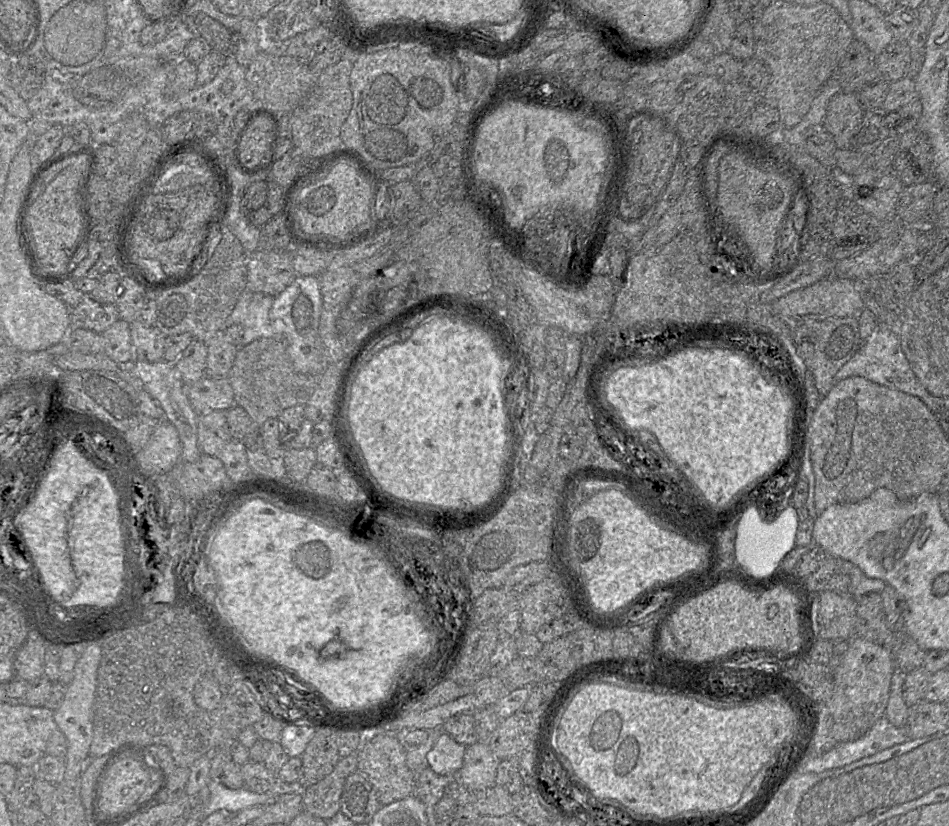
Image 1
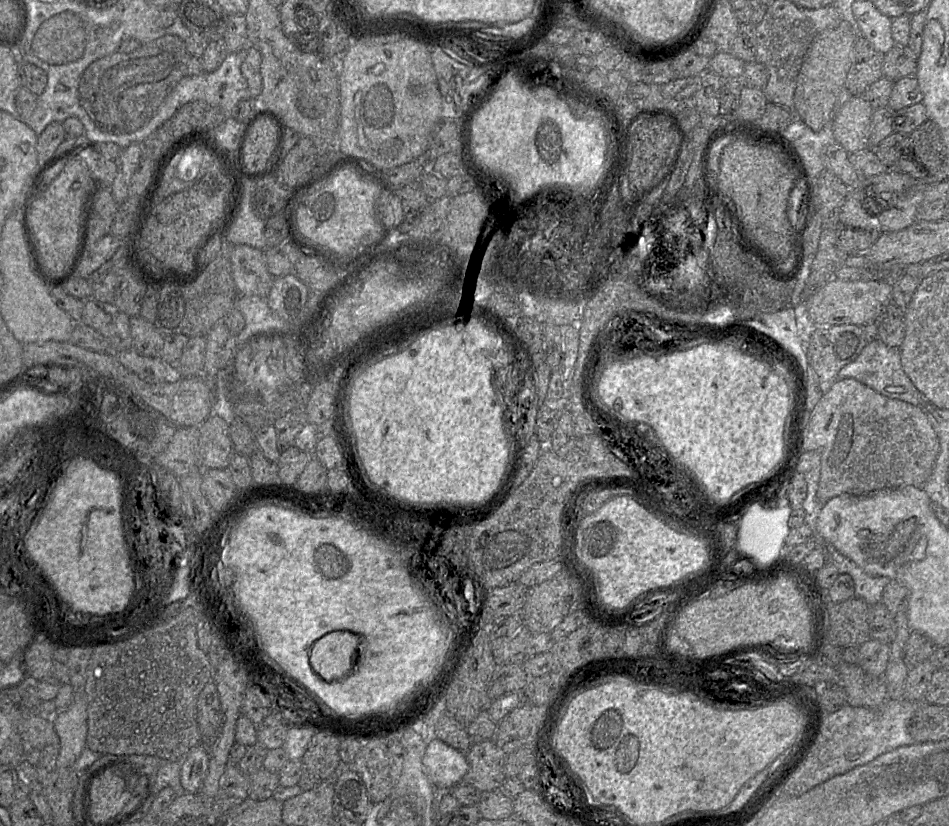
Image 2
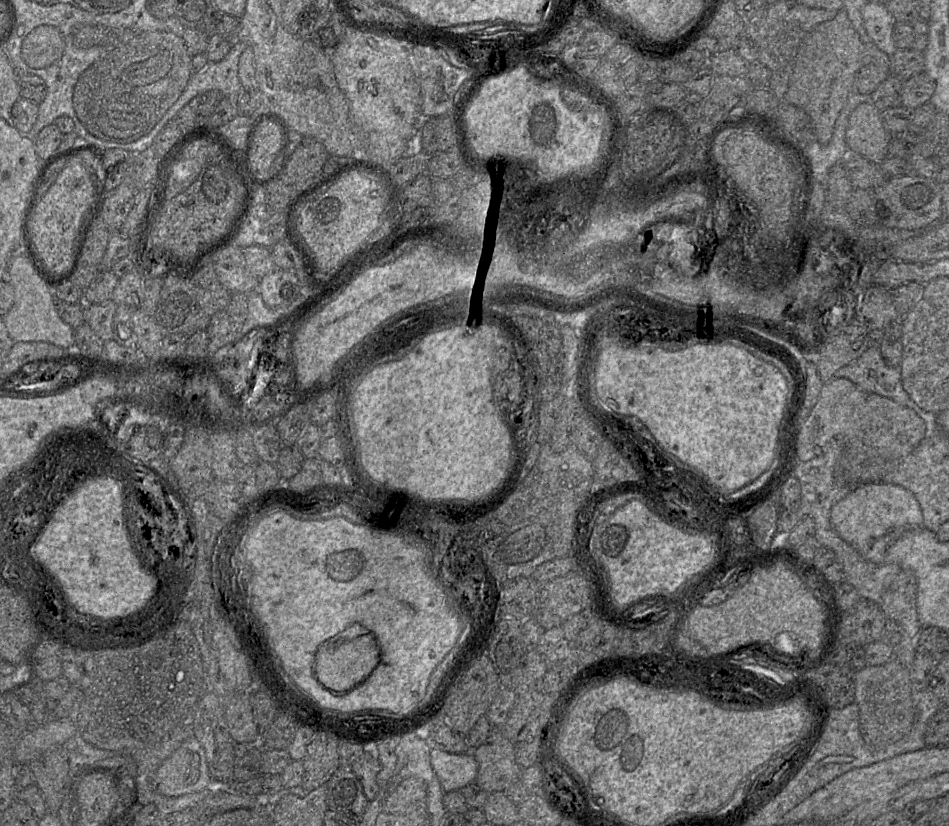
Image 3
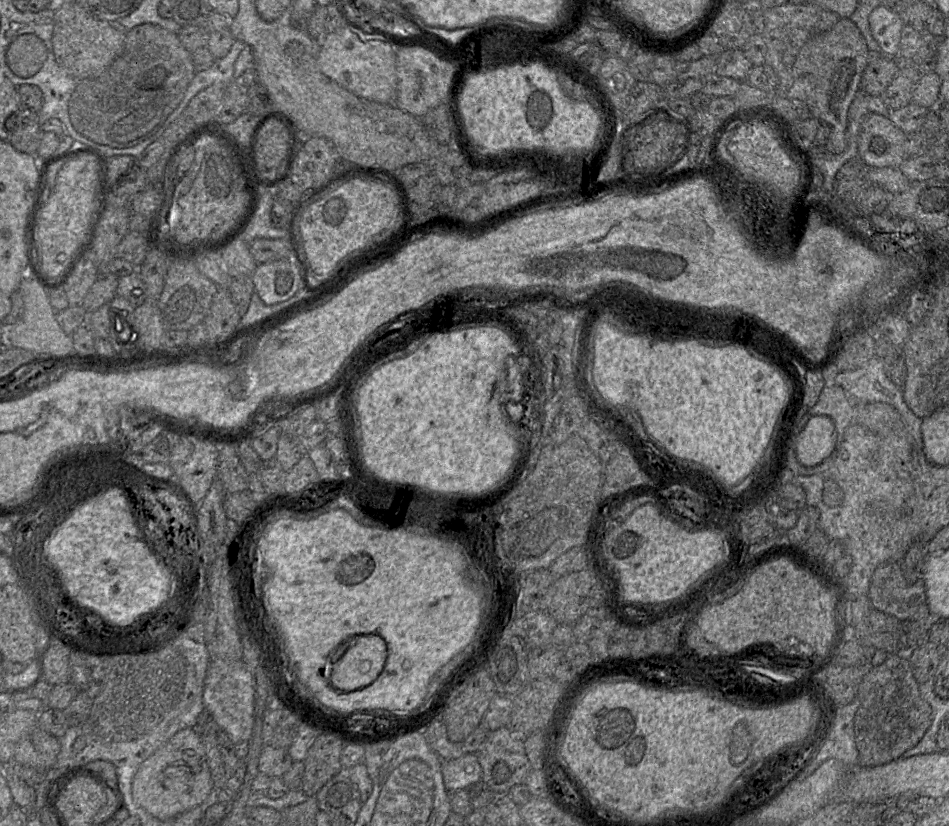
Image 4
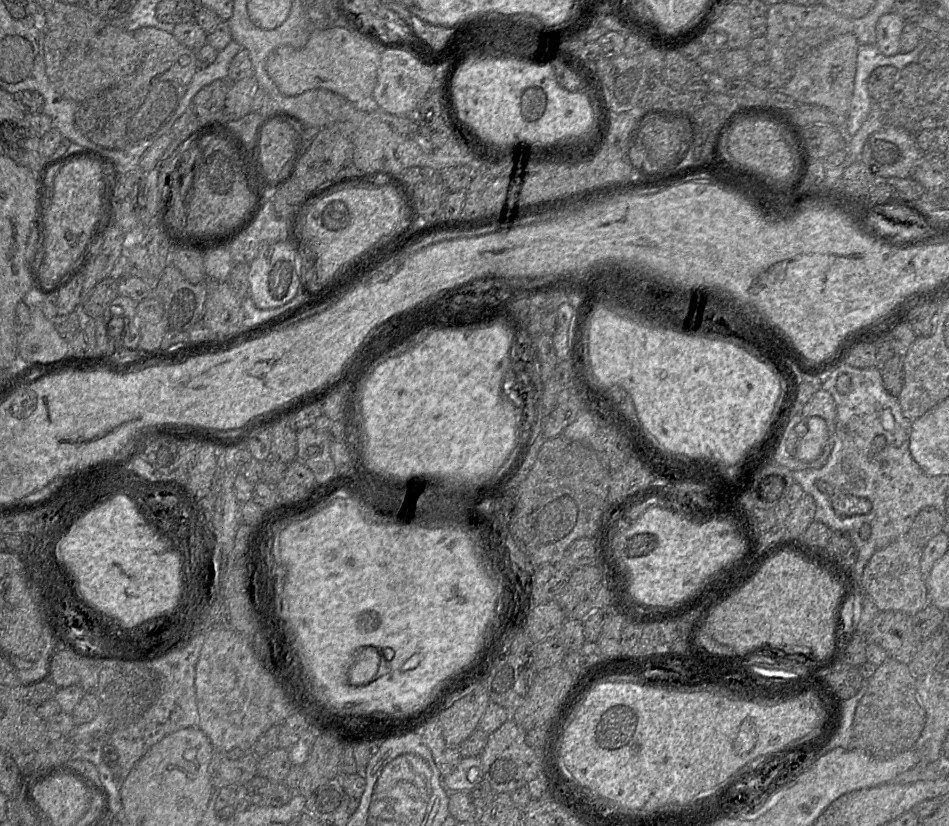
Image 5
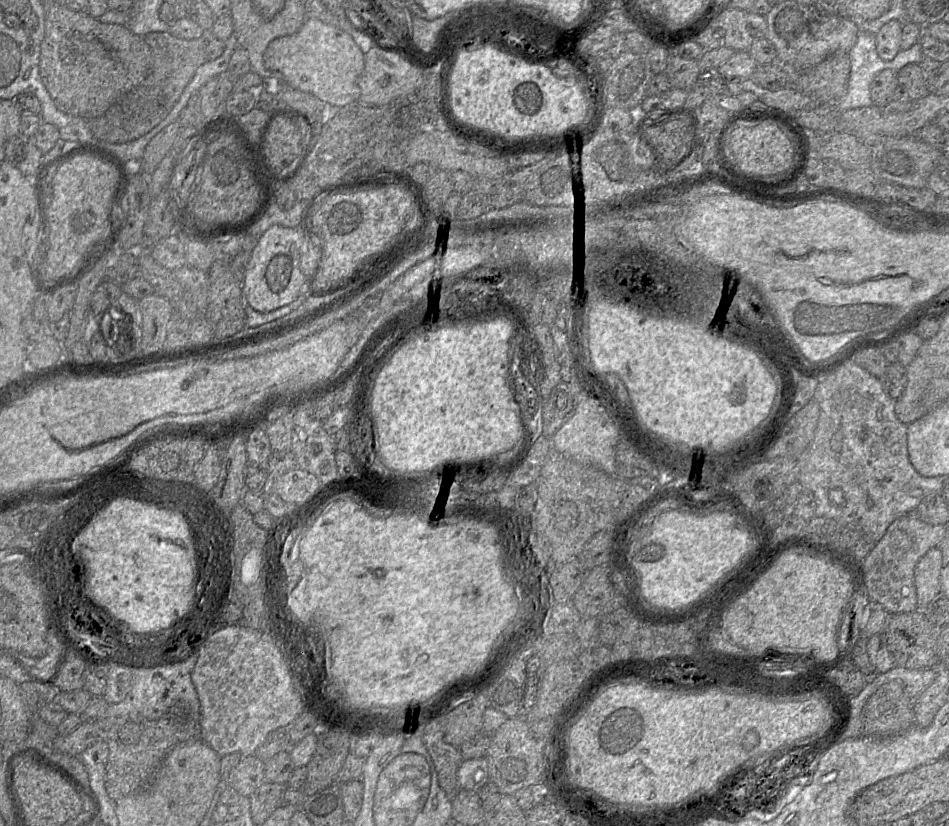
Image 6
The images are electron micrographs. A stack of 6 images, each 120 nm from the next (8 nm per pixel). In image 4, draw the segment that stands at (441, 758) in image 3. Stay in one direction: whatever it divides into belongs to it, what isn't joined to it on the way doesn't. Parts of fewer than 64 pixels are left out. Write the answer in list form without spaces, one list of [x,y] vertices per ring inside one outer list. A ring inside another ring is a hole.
[[[465,753],[463,756],[442,760],[442,777],[448,792],[468,789],[482,779],[482,770],[476,753]]]

